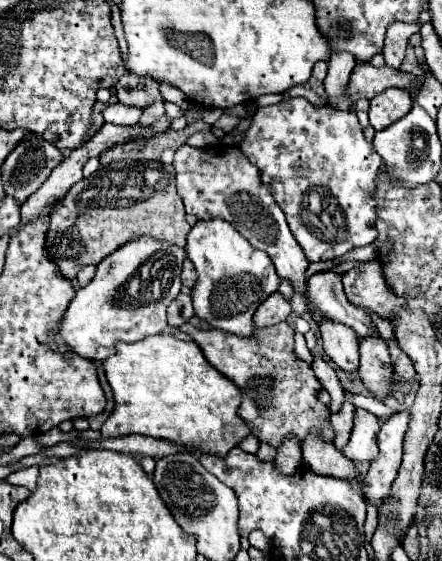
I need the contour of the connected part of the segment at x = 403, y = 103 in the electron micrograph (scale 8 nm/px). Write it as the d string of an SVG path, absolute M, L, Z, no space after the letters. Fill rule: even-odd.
M386 89L384 93L376 95L370 101L370 111L368 111L370 125L376 131L380 131L398 121L400 117L404 117L410 107L412 107L412 97L408 97L408 93L404 93L402 89Z

